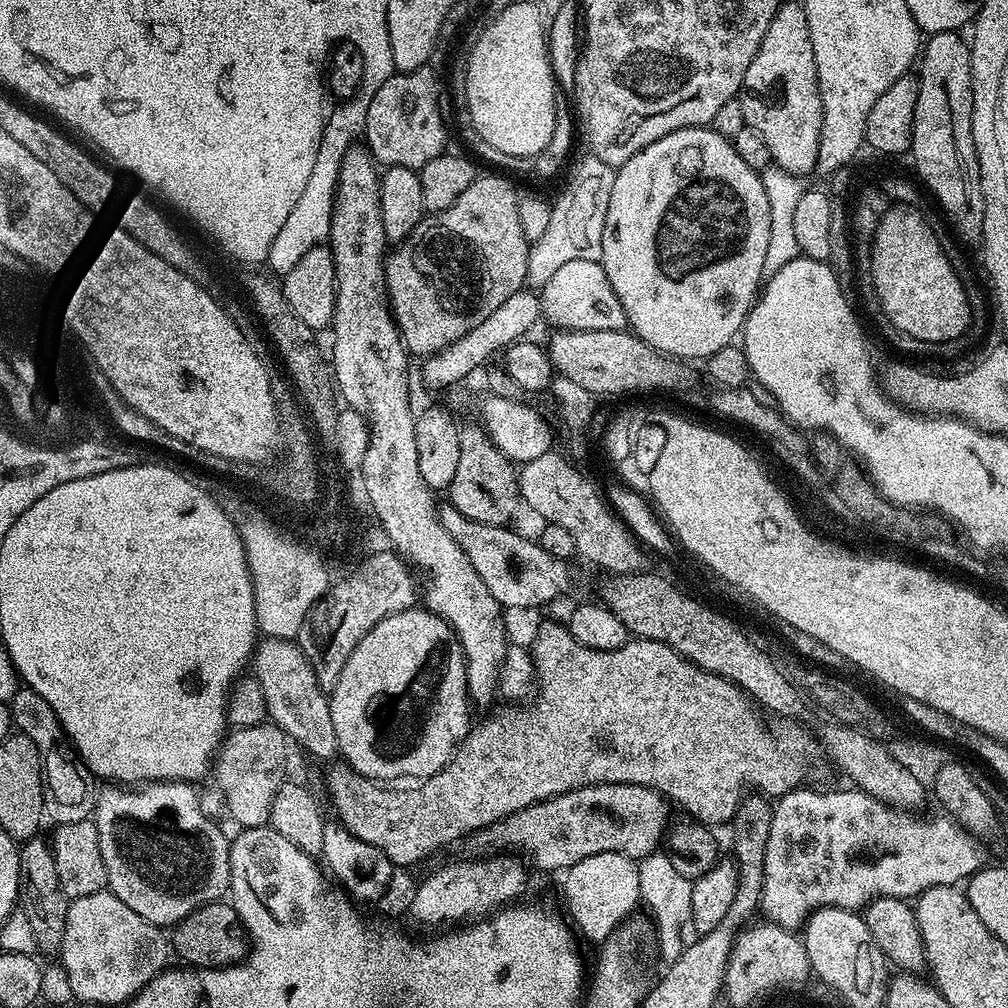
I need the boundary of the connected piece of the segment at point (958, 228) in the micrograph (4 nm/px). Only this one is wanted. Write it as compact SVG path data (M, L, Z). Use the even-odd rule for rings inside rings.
M933 32L923 41L922 51L918 56L918 102L914 106L910 157L912 156L912 164L920 175L919 183L936 195L951 231L965 245L976 246L982 238L984 199L972 133L972 50L969 41L962 37L960 32Z

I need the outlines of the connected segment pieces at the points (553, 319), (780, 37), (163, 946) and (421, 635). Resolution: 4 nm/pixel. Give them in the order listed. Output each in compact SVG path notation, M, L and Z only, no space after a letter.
M599 260L566 262L566 266L554 270L552 277L544 283L539 299L543 319L548 319L556 330L623 332L628 328L626 310L622 310L622 302L618 302L618 294L614 294L614 286L610 286L610 278L606 278L606 270Z
M781 3L780 9L770 22L770 30L766 30L766 38L762 38L762 46L758 46L758 54L754 54L754 62L750 62L750 70L746 70L744 87L738 99L745 125L762 134L766 146L770 148L772 164L775 167L801 178L807 177L807 172L816 172L822 130L822 98L814 62L814 46L810 42L810 26L806 22L803 3Z
M110 890L86 894L86 898L78 898L69 903L68 909L66 910L66 932L62 934L62 946L58 953L58 960L59 963L63 964L66 975L70 977L70 990L77 1001L81 1000L84 1004L123 1005L125 1000L131 1000L136 993L141 992L151 980L160 972L164 971L166 965L169 963L168 956L170 957L169 937L161 929L157 928L155 924L146 922L146 918L141 918L139 914L134 914L134 910L130 910L130 906L126 906L126 902L122 902L122 898L115 896Z
M424 606L407 608L388 617L372 632L369 632L364 641L356 647L354 654L350 654L338 682L331 685L328 705L330 706L330 719L334 721L334 734L338 734L339 755L342 757L343 763L354 769L355 772L362 774L367 780L377 782L404 782L407 781L404 780L407 776L416 776L412 778L433 776L435 772L440 772L448 765L448 760L456 753L456 747L468 735L470 727L470 719L468 720L470 701L468 683L464 673L464 654L460 651L460 642L456 639L456 633L440 617L433 616Z

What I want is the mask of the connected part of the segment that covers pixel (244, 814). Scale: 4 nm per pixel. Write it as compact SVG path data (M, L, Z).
M271 722L232 728L225 735L214 761L214 784L224 793L224 807L234 825L246 829L262 828L268 824L272 799L286 779L284 763L288 760L288 748L288 737Z

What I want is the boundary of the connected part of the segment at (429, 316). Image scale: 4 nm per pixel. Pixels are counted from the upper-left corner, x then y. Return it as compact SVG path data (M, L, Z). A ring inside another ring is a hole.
M477 175L458 202L446 210L425 215L414 226L406 240L387 253L384 265L384 287L400 338L413 357L427 358L441 352L446 346L468 336L470 330L482 326L506 298L525 287L528 279L528 250L530 241L523 234L520 217L521 197L504 176Z

